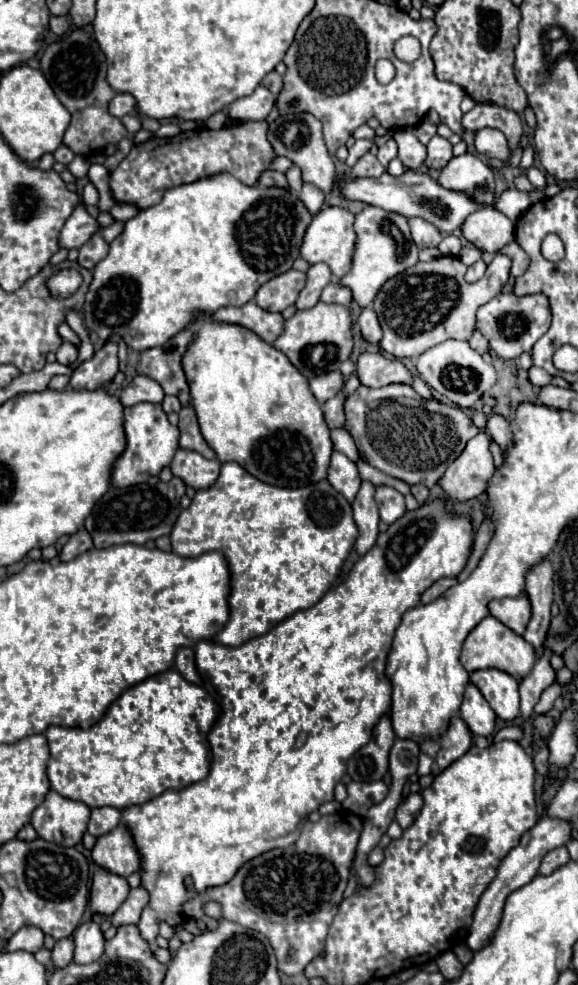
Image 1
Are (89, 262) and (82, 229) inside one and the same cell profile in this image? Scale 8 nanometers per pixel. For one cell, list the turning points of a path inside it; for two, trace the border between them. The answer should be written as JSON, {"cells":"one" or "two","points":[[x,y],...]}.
{"cells":"two","points":[[79,249],[92,237],[92,234],[100,232]]}

